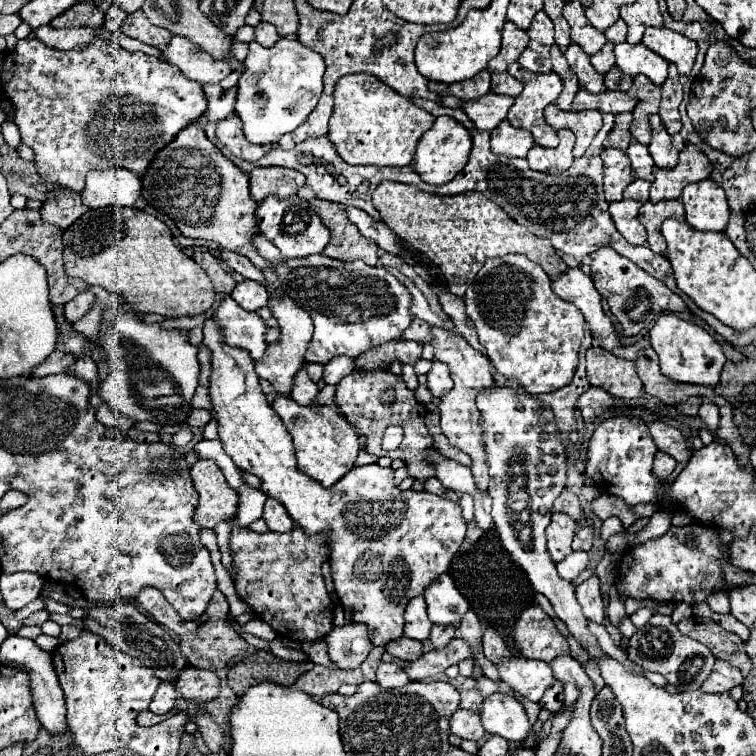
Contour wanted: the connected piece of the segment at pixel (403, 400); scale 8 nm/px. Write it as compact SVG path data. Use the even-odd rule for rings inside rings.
M375 368L375 370L353 370L351 374L347 374L337 384L335 404L339 406L339 410L347 418L347 422L361 436L365 436L365 450L369 454L389 456L393 460L395 458L403 460L405 466L407 466L409 476L415 478L415 480L419 480L419 482L425 482L425 480L429 480L429 478L435 476L435 466L431 464L429 454L427 454L429 448L435 450L435 442L433 442L433 438L431 438L431 434L429 434L427 426L425 426L427 408L415 400L415 394L405 386L405 382L403 382L401 376L395 376L389 370L381 370L381 368ZM387 388L393 388L397 392L397 400L393 404L381 404L379 402L381 392L387 390ZM391 424L399 424L405 430L405 438L403 438L403 442L401 442L401 446L397 450L385 452L381 448L381 438L383 438L385 428L391 426Z

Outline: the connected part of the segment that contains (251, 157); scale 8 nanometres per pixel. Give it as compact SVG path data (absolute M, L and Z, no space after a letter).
M237 116L221 120L217 124L215 136L237 158L245 158L249 162L255 162L255 160L259 160L265 154L265 146L255 146L255 144L249 144L249 140L245 140L245 136L241 132L241 120L237 120Z

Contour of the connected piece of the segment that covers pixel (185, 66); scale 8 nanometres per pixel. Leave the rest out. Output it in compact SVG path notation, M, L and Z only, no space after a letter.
M183 36L171 38L169 46L163 50L163 58L169 64L179 66L189 80L199 84L217 84L231 72L229 62L215 60L211 54L203 52Z

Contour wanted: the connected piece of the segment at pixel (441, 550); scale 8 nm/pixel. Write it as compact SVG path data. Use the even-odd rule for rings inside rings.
M213 318L205 320L205 340L203 344L211 350L211 386L209 394L215 408L215 418L219 420L219 438L223 442L225 452L233 458L235 466L243 472L251 472L261 480L261 490L269 496L279 500L293 522L301 526L307 534L327 534L331 544L331 572L335 582L335 592L339 600L353 610L353 620L361 622L369 628L369 638L373 646L387 646L389 642L403 636L403 612L411 598L421 596L425 588L447 572L453 556L457 554L467 522L463 520L459 504L435 496L431 492L415 492L415 490L401 490L393 484L393 470L381 468L377 464L359 466L347 472L339 482L333 486L323 488L315 480L309 480L301 474L295 466L295 452L291 444L291 436L287 428L277 420L277 414L267 404L267 398L259 386L259 378L253 372L253 360L249 360L247 352L239 348L229 348L221 340L221 332Z

